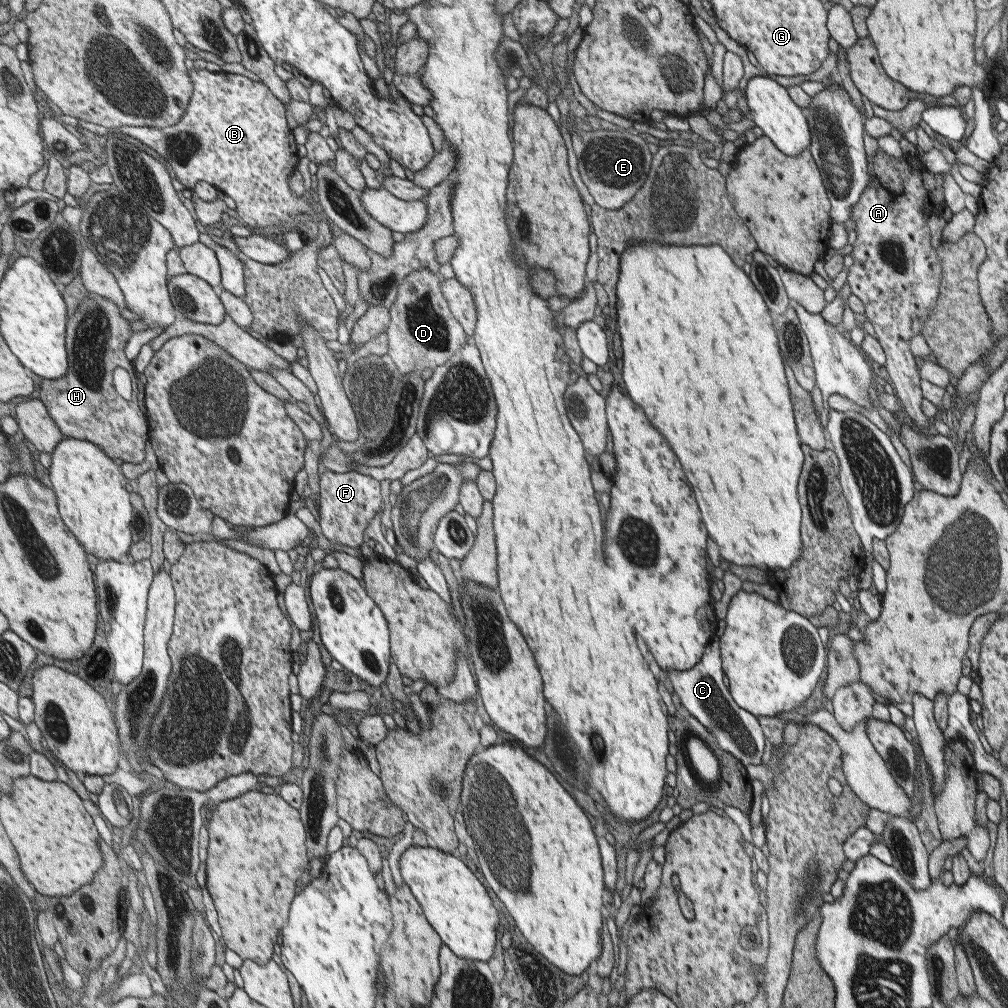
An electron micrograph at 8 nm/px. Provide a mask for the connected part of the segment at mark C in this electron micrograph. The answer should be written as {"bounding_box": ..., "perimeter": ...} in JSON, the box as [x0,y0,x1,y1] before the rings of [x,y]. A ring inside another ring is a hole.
{"bounding_box":[660,638,765,766],"perimeter":[[[713,638],[705,647],[700,662],[687,670],[660,670],[663,678],[668,678],[672,684],[673,692],[677,694],[685,710],[691,718],[698,720],[709,732],[713,732],[716,743],[721,750],[729,752],[733,758],[743,766],[748,764],[761,764],[765,737],[756,719],[746,710],[739,708],[732,699],[728,686],[723,682],[723,669],[720,661],[719,641]]]}

